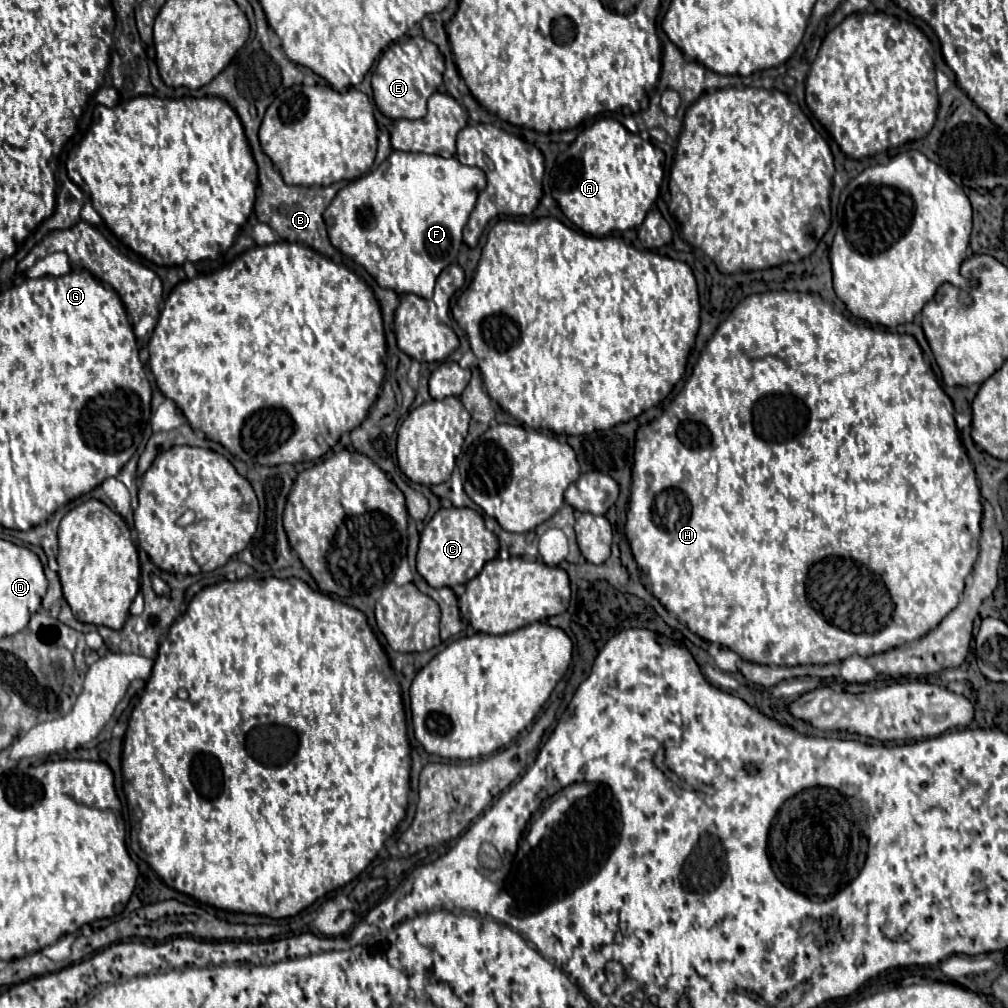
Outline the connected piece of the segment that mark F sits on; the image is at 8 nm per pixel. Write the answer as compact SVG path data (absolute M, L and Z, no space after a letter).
M393 151L377 169L369 171L367 175L351 181L349 185L345 185L337 195L335 199L331 201L331 205L325 209L323 213L323 219L327 223L327 235L333 243L333 247L337 247L341 253L345 253L347 257L351 257L355 263L363 265L367 269L367 273L371 277L375 277L375 281L381 285L381 287L387 287L387 289L393 289L397 293L415 293L419 297L433 297L433 287L435 287L435 279L437 275L449 267L451 263L457 261L457 253L459 253L459 247L461 247L461 231L463 227L467 225L467 219L469 219L469 213L479 197L479 191L485 189L485 173L477 167L469 167L469 165L463 165L459 163L455 157L451 159L445 159L445 157L439 157L439 155L425 155L425 153L405 153L405 151Z

